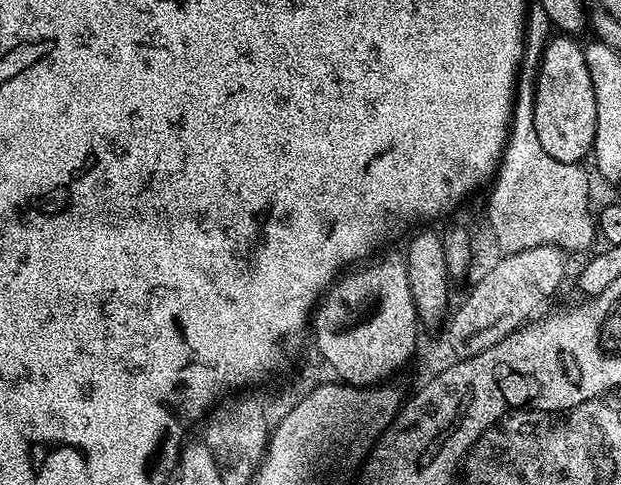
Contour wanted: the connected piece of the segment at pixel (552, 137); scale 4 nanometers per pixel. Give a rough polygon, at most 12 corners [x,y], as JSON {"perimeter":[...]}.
{"perimeter":[[583,45],[544,48],[533,120],[549,155],[582,162],[597,127]]}

